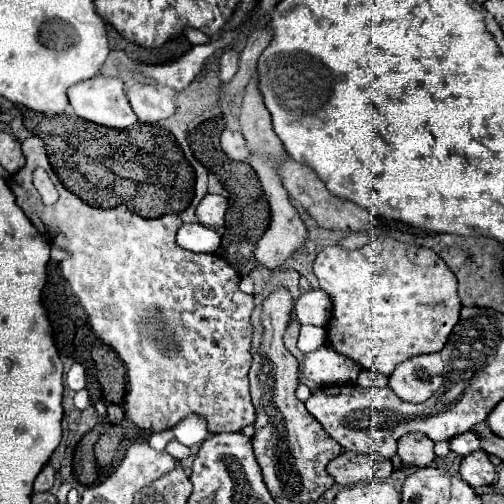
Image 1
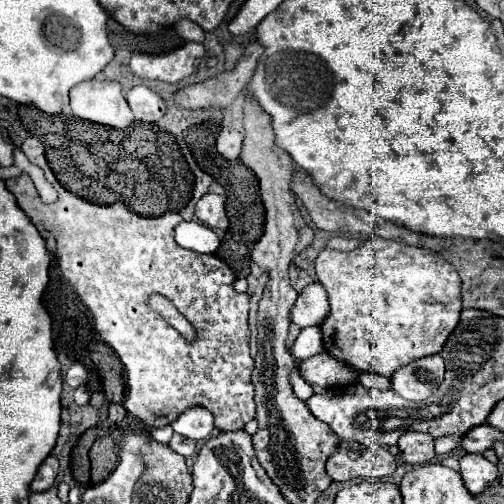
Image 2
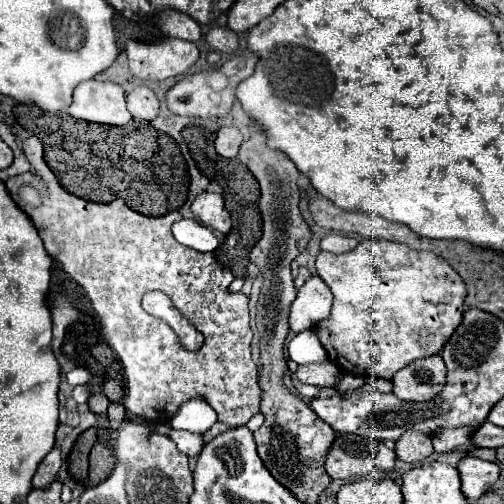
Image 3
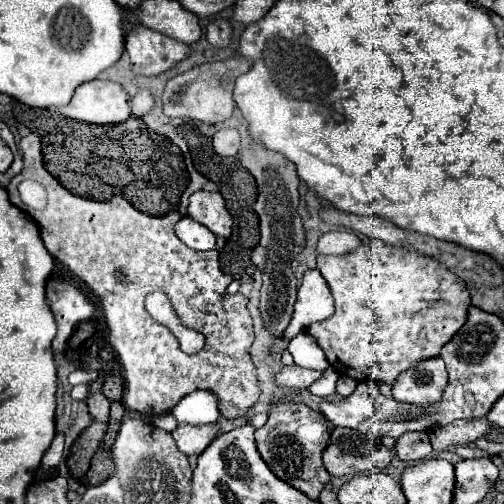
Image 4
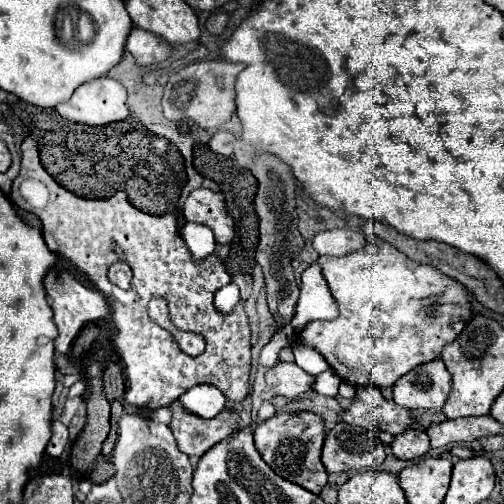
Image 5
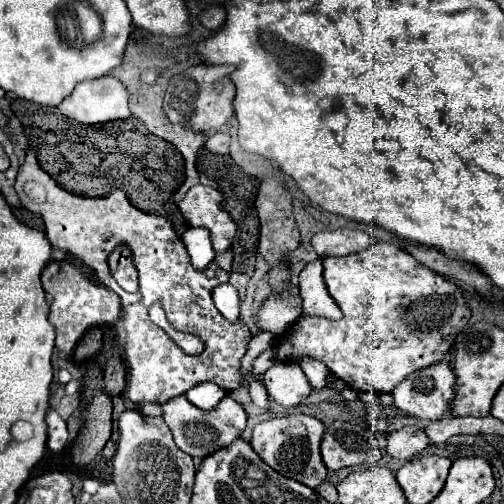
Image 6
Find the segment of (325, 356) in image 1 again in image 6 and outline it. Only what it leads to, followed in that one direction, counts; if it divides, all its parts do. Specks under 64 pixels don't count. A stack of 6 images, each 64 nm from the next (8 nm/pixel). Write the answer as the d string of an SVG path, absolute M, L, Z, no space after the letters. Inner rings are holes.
M276 362L262 376L262 382L268 390L268 396L282 406L300 404L312 392L308 378L296 362Z

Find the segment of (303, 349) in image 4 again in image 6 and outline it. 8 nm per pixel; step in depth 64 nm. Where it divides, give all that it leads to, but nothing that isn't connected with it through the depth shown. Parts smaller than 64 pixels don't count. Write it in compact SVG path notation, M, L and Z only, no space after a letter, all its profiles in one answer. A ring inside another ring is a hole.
M302 358L302 360L296 360L296 362L304 370L304 374L310 380L312 388L322 390L324 388L324 380L328 376L328 368L320 360L314 360L314 358Z

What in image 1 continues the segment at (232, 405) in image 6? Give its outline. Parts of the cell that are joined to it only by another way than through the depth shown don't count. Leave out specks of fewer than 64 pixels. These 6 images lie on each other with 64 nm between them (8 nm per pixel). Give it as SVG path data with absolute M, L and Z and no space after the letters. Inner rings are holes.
M170 440L168 446L166 446L166 452L172 454L176 460L184 460L190 456L190 448L184 448L178 440Z

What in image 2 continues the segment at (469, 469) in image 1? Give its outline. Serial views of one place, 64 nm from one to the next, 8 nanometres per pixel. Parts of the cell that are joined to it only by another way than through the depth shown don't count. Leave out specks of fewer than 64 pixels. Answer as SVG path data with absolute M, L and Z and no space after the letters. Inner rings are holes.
M466 454L460 458L460 474L464 478L466 488L478 496L488 484L498 478L496 464L488 462L482 454Z

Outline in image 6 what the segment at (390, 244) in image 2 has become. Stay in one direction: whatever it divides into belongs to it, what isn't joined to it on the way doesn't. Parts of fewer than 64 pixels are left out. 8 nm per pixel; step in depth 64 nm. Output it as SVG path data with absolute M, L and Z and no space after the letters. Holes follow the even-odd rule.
M372 244L368 250L358 254L322 258L322 264L328 292L344 316L340 320L324 320L318 316L300 318L294 322L288 334L280 336L278 360L312 356L324 362L336 378L344 380L356 392L392 392L410 372L440 362L448 348L452 348L458 332L462 332L470 320L470 306L462 294L462 288L444 280L434 270L424 268L396 244Z

